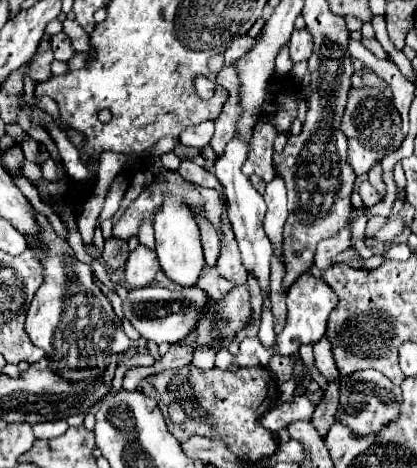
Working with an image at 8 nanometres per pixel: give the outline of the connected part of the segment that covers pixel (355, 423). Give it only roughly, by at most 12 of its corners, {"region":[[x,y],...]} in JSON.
{"region":[[375,369],[341,377],[337,421],[377,435],[401,415],[401,387]]}

